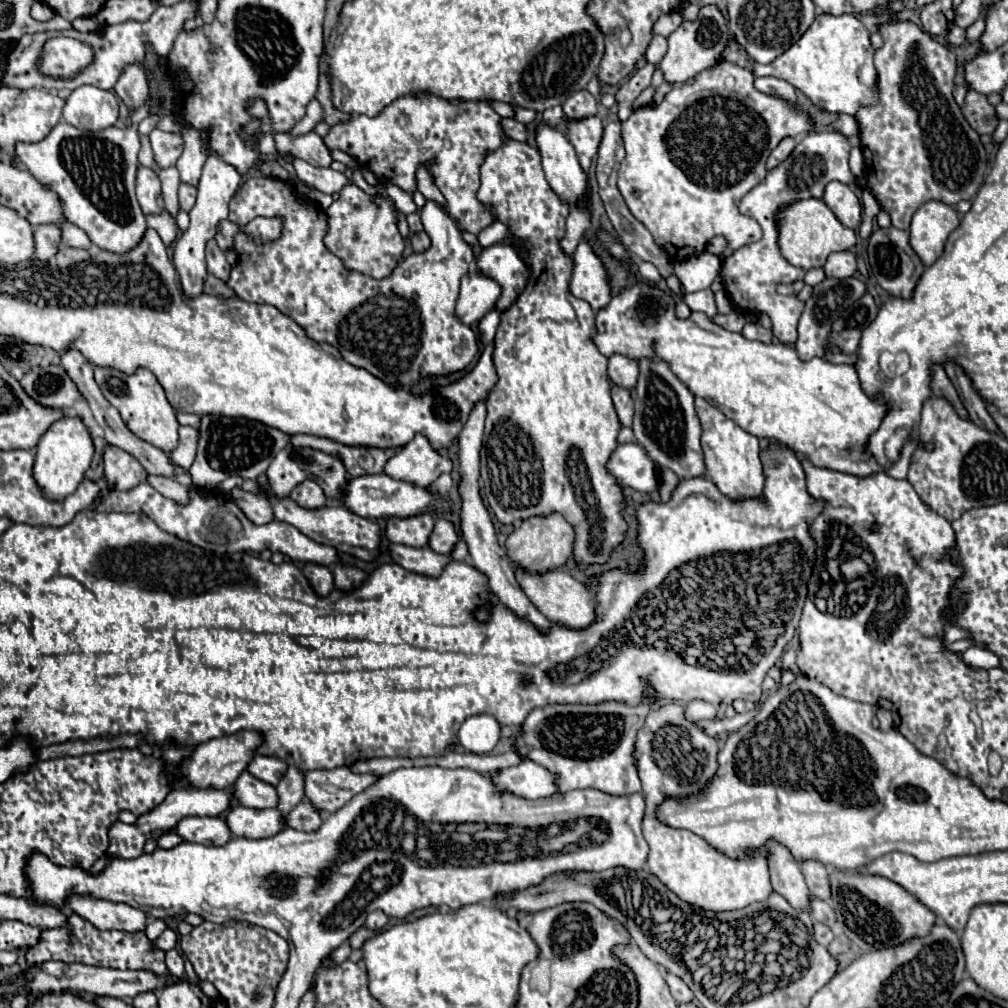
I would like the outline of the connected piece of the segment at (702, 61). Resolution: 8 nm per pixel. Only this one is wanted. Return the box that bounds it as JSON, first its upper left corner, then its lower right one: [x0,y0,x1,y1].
[658,6,730,82]

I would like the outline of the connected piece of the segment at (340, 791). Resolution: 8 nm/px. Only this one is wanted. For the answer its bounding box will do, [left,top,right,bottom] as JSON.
[304,768,376,814]

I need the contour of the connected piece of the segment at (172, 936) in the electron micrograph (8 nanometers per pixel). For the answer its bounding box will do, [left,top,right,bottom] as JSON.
[154,928,178,952]

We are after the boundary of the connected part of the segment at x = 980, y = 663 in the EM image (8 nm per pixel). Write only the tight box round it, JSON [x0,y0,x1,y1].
[962,646,1000,668]

